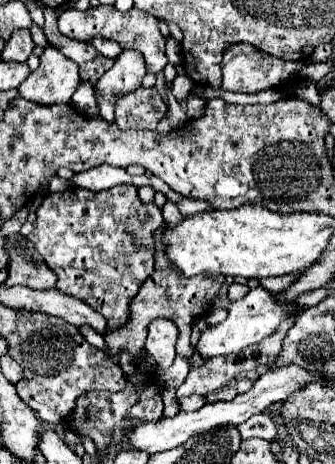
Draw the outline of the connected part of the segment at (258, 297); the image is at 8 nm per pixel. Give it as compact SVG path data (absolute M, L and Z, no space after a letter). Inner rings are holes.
M258 286L258 288L250 290L244 298L230 302L228 318L224 322L220 322L216 326L206 326L204 330L200 330L200 338L194 346L194 352L200 354L202 358L214 358L214 356L232 354L232 352L238 354L246 346L256 344L262 338L266 338L266 334L272 334L278 328L278 322L282 322L282 318L286 318L286 314L290 314L290 310L294 310L294 304L278 302L268 290Z

